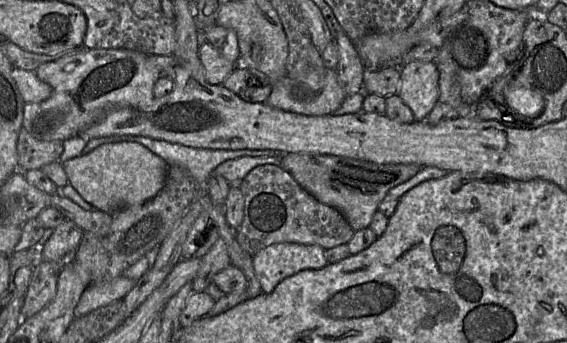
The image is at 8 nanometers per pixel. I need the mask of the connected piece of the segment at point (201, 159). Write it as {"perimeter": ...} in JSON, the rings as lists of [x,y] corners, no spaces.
{"perimeter":[[[122,135],[122,136],[108,136],[108,137],[97,137],[97,138],[88,138],[88,143],[83,149],[83,155],[86,155],[96,149],[97,147],[108,144],[108,143],[116,143],[116,142],[138,142],[145,147],[147,147],[149,150],[151,150],[153,153],[159,155],[162,157],[165,161],[167,161],[169,164],[177,164],[179,166],[182,166],[186,168],[191,175],[194,177],[194,179],[197,182],[198,185],[198,191],[197,191],[197,198],[201,198],[202,195],[208,194],[208,182],[209,178],[214,173],[214,170],[219,166],[221,163],[227,161],[236,159],[243,156],[254,156],[254,157],[280,157],[281,159],[284,158],[286,155],[283,152],[280,151],[274,151],[270,149],[264,149],[264,150],[258,150],[258,149],[238,149],[238,150],[228,150],[228,149],[209,149],[209,148],[194,148],[194,147],[188,147],[185,145],[181,145],[178,143],[171,143],[167,142],[165,140],[158,140],[153,139],[149,137],[143,137],[143,136],[132,136],[132,135]]]}

